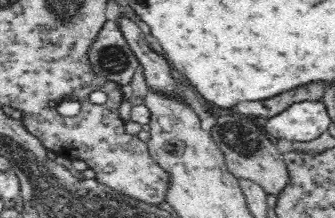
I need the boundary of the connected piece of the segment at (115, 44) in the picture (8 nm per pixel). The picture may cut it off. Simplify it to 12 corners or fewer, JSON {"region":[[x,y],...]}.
{"region":[[107,20],[87,51],[91,72],[121,86],[139,59]]}

